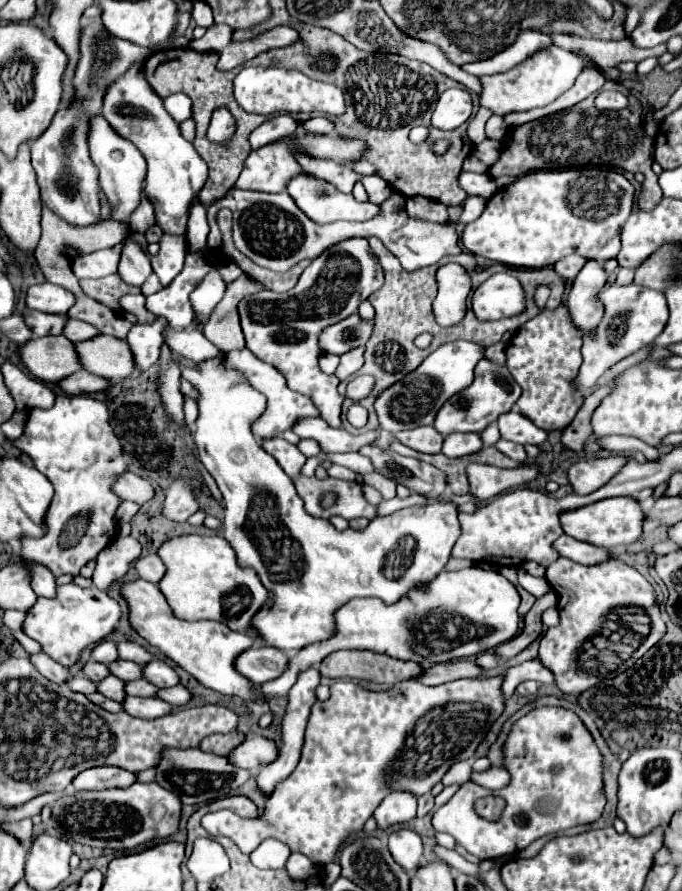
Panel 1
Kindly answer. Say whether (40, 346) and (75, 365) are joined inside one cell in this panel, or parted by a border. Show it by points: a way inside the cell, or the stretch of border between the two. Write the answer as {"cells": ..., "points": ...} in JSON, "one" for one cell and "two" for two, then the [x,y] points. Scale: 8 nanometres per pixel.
{"cells":"one","points":[[55,357]]}

